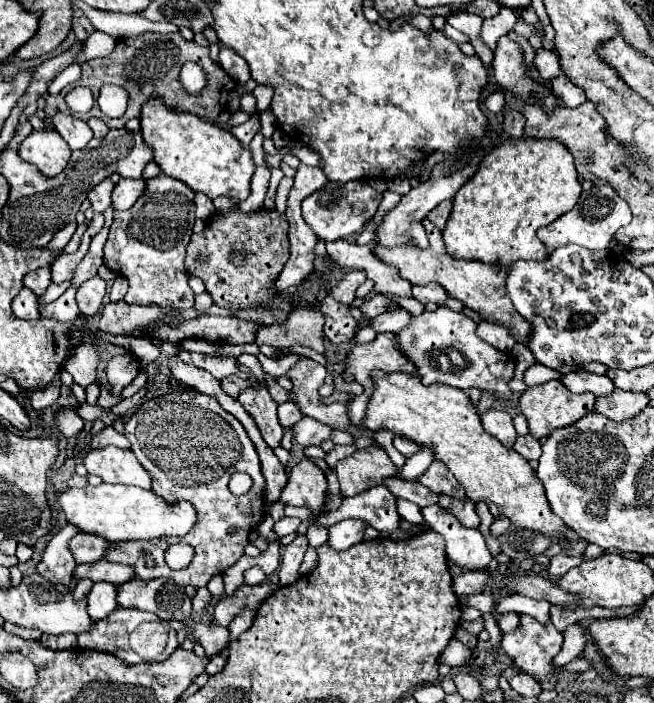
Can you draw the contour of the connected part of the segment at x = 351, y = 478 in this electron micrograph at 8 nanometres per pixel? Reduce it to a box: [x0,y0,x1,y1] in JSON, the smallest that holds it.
[335,447,397,497]

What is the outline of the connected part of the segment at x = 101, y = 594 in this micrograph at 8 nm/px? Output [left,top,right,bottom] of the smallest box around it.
[87,583,117,623]

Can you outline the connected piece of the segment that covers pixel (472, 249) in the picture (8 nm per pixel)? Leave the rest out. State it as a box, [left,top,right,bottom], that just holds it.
[443,139,581,265]

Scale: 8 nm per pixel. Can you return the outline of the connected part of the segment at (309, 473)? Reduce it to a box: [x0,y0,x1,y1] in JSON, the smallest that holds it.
[281,459,327,515]

